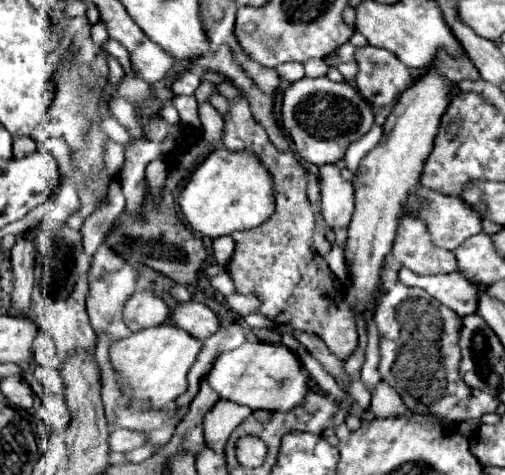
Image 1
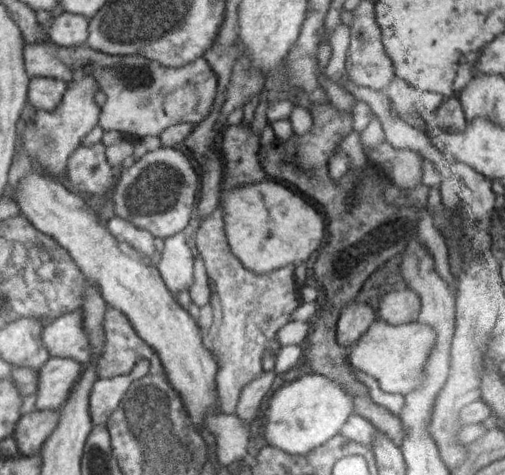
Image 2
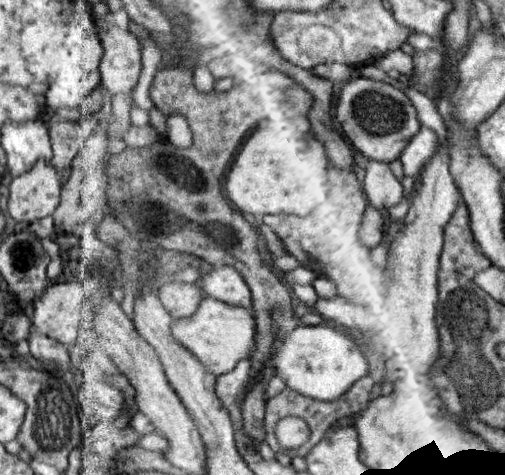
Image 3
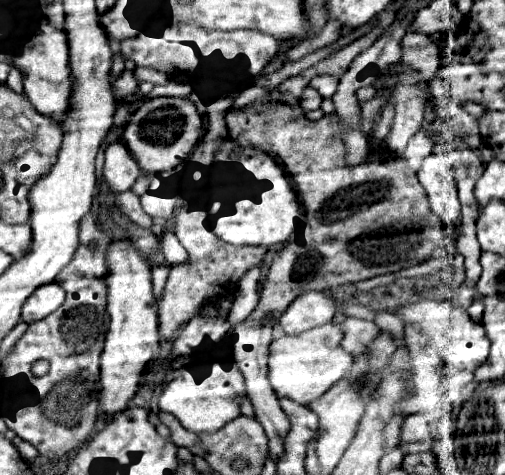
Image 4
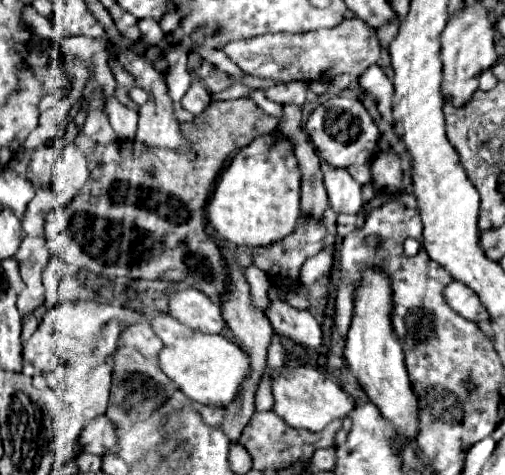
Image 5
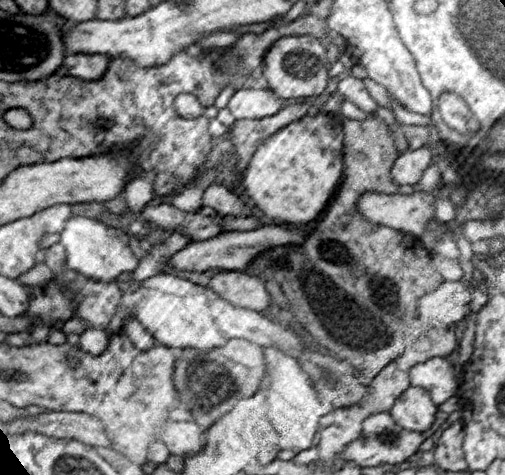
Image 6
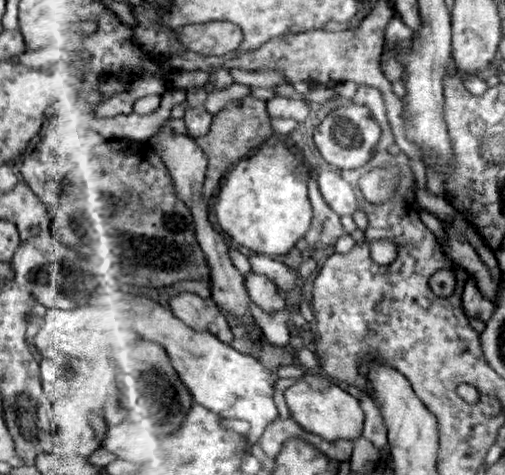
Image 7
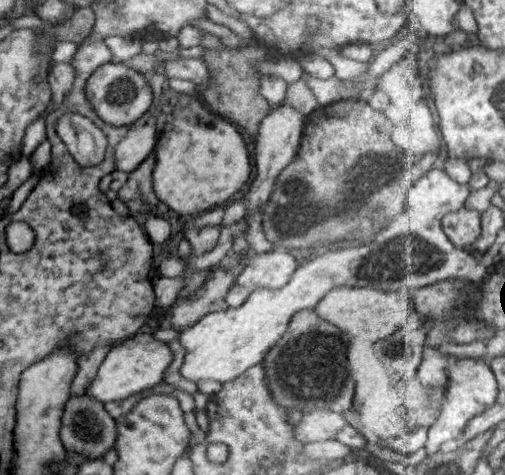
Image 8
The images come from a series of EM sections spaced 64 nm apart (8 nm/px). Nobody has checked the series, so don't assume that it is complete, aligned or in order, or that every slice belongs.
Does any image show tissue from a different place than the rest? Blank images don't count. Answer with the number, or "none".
none

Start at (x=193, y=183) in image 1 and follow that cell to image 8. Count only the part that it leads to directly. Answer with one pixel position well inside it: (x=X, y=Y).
(x=201, y=160)

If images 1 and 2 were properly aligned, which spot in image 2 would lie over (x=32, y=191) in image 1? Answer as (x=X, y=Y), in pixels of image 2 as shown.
(x=457, y=149)

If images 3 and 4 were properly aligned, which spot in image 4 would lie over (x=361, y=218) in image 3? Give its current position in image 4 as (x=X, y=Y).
(x=180, y=231)

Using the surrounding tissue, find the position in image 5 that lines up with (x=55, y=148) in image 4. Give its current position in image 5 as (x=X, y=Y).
(x=449, y=148)

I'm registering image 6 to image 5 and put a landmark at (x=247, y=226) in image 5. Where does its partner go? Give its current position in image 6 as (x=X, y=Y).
(x=278, y=201)

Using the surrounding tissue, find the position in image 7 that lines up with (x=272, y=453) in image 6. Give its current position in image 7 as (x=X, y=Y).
(x=46, y=373)

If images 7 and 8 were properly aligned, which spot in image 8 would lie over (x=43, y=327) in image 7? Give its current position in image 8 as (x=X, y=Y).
(x=417, y=306)

